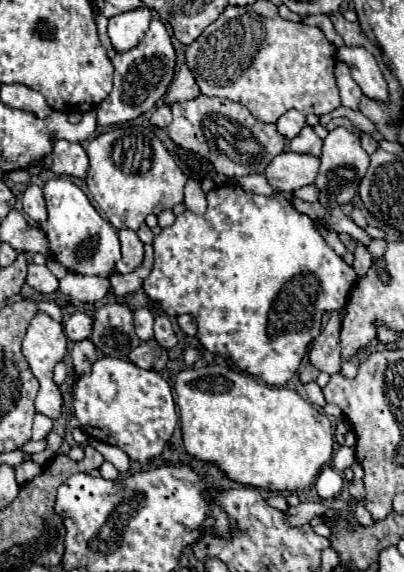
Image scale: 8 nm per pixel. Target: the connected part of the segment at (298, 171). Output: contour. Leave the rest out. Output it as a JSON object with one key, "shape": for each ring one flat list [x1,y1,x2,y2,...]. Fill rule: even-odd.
{"shape":[[283,152,275,156,275,160,267,166,265,176,273,190,277,192,293,192,307,184,315,182,319,172,319,158,311,154,297,154,297,152]]}

